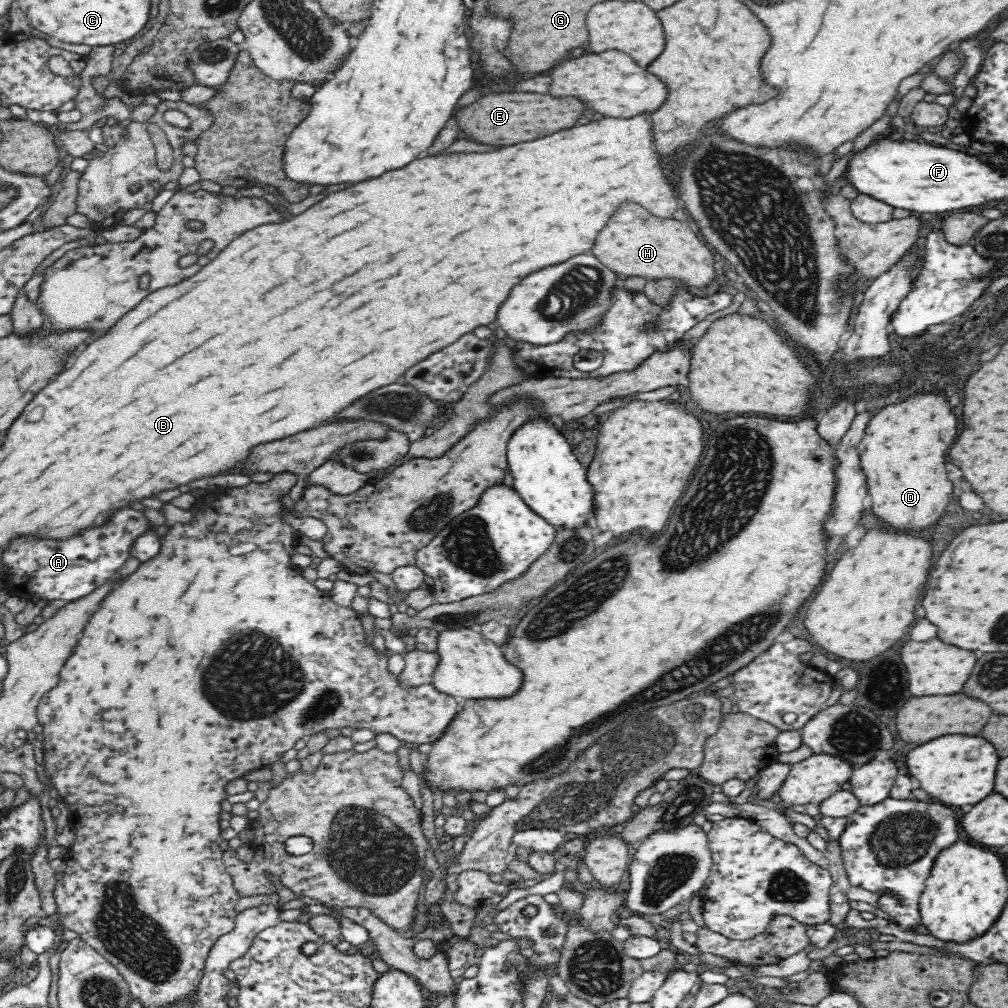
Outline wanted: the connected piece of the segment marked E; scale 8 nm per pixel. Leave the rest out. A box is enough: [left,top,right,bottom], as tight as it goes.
[458,92,586,146]

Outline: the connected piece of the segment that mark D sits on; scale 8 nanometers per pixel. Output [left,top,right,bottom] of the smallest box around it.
[858,392,958,530]

